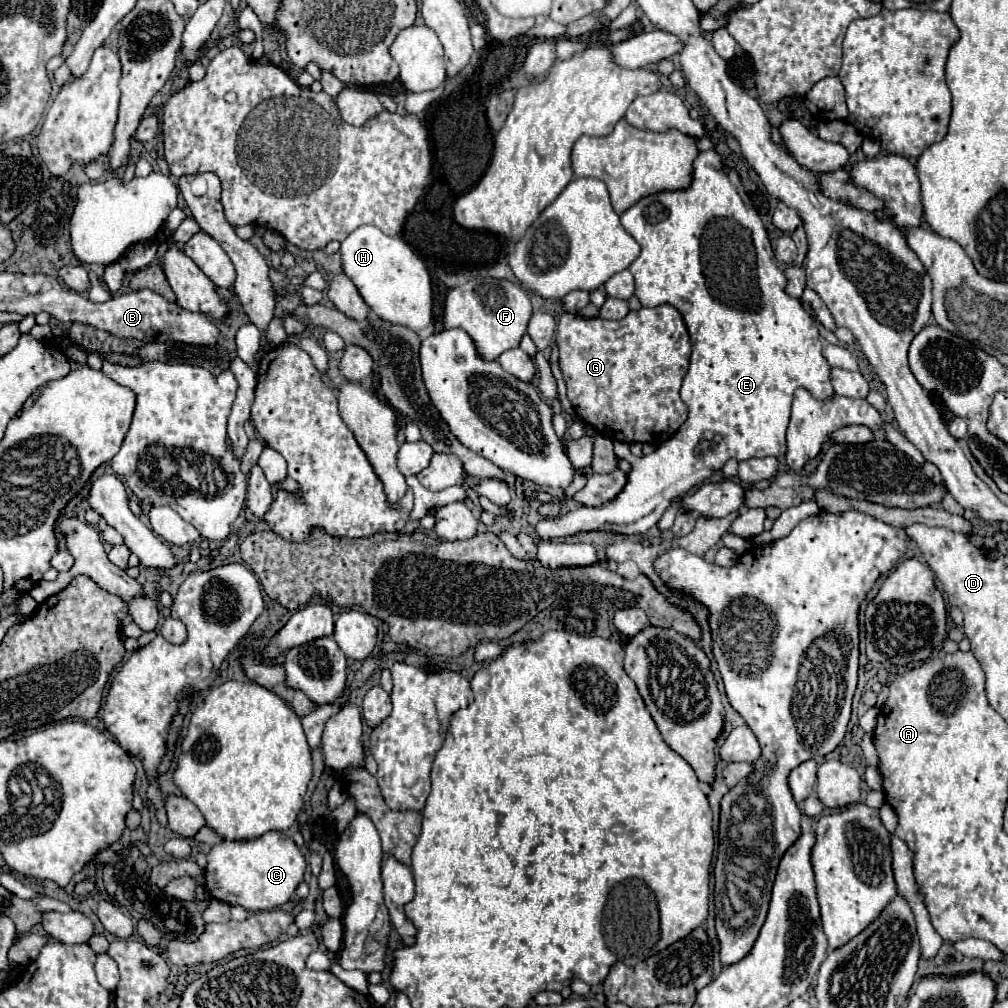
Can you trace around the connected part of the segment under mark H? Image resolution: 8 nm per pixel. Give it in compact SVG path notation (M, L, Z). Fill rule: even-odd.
M360 226L340 244L342 272L354 282L362 300L384 320L422 330L432 324L432 284L422 258L402 238L386 236L376 226Z

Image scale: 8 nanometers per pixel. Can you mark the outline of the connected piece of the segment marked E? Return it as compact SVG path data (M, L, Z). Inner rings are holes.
M714 150L708 152L700 152L698 158L694 160L694 178L692 178L692 186L686 190L676 190L676 192L658 192L652 196L642 198L640 202L636 202L632 208L628 208L622 214L622 226L626 228L628 234L634 236L634 240L640 244L642 252L640 256L630 264L630 272L636 280L636 296L642 302L642 306L658 306L658 304L672 304L684 318L688 334L690 334L690 344L692 344L692 358L690 358L690 368L684 376L682 382L682 390L680 396L684 400L684 404L690 408L690 416L688 420L682 424L682 428L666 442L662 442L652 454L648 456L635 456L629 451L629 444L614 440L613 450L617 457L627 460L632 464L632 470L626 476L626 484L622 488L622 492L616 494L616 498L608 500L602 506L582 506L576 510L566 512L564 516L558 518L540 518L538 524L534 526L536 534L540 536L540 540L554 540L554 538L570 538L574 534L580 532L592 532L592 530L602 530L602 532L616 532L616 534L644 534L648 532L652 526L656 526L656 522L662 518L664 510L672 504L674 498L682 496L684 492L688 492L690 488L694 488L696 484L702 484L704 480L712 478L714 472L720 472L722 466L726 464L726 460L734 458L738 462L754 458L754 456L782 456L786 454L786 428L788 428L788 420L790 420L790 406L792 406L792 398L794 398L794 390L798 388L806 388L816 400L832 400L834 398L834 390L830 384L830 364L828 360L822 356L822 340L818 334L818 326L814 322L814 318L804 312L800 300L790 298L786 294L786 284L788 278L784 274L784 270L778 270L778 266L774 264L774 252L766 234L766 228L761 220L757 209L751 204L751 200L744 189L740 176L728 168L722 160L722 156Z

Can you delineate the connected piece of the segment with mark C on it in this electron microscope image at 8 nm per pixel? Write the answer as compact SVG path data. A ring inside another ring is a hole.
M272 830L248 842L220 842L208 852L206 892L222 902L240 904L246 910L272 910L286 904L306 872L300 848L284 832Z

